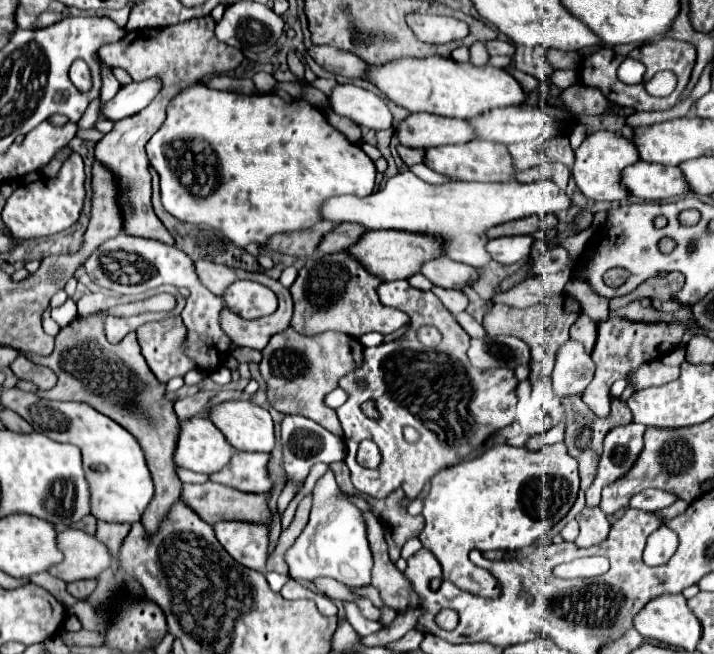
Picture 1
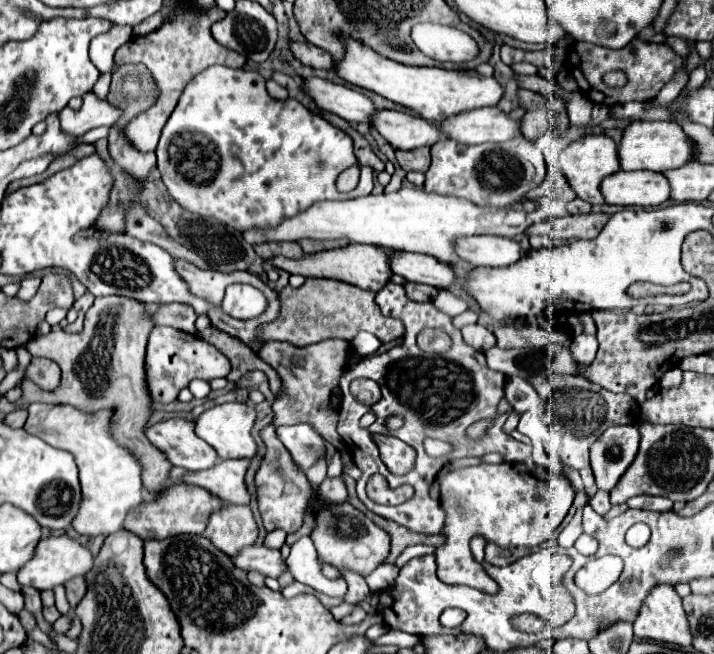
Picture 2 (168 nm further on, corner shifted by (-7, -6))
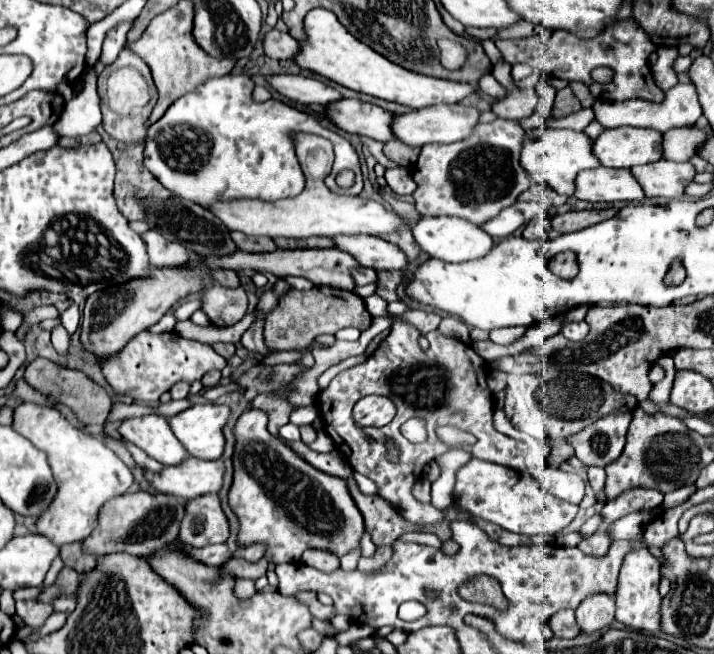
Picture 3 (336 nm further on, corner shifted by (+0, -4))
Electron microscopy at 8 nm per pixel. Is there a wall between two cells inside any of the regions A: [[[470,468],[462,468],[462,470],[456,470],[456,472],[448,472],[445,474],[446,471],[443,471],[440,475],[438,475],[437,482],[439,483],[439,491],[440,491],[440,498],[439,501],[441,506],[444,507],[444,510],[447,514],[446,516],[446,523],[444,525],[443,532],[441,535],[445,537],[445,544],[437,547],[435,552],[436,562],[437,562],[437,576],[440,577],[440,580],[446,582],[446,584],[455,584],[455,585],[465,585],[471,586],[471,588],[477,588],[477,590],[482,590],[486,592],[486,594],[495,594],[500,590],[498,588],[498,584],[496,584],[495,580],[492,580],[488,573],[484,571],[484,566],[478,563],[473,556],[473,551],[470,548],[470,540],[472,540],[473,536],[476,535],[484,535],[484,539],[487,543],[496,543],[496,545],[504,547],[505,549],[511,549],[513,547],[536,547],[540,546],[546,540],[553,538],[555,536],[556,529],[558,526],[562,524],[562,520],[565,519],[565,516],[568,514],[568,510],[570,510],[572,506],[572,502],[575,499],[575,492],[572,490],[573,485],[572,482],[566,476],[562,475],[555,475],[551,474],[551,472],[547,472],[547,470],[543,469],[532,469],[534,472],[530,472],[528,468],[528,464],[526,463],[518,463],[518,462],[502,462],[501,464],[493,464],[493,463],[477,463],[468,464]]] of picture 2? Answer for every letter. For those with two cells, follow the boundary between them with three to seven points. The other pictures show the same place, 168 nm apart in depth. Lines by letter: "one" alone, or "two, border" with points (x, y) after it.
A: one

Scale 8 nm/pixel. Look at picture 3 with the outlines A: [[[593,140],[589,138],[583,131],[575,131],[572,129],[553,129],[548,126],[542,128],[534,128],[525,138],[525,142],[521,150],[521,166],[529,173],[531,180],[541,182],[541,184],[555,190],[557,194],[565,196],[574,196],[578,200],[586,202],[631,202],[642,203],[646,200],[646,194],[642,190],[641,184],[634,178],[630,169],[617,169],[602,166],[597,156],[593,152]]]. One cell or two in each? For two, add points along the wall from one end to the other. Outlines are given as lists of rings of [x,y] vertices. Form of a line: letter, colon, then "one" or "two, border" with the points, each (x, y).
A: two, border (601, 165), (582, 170), (576, 176), (573, 189), (574, 195)

